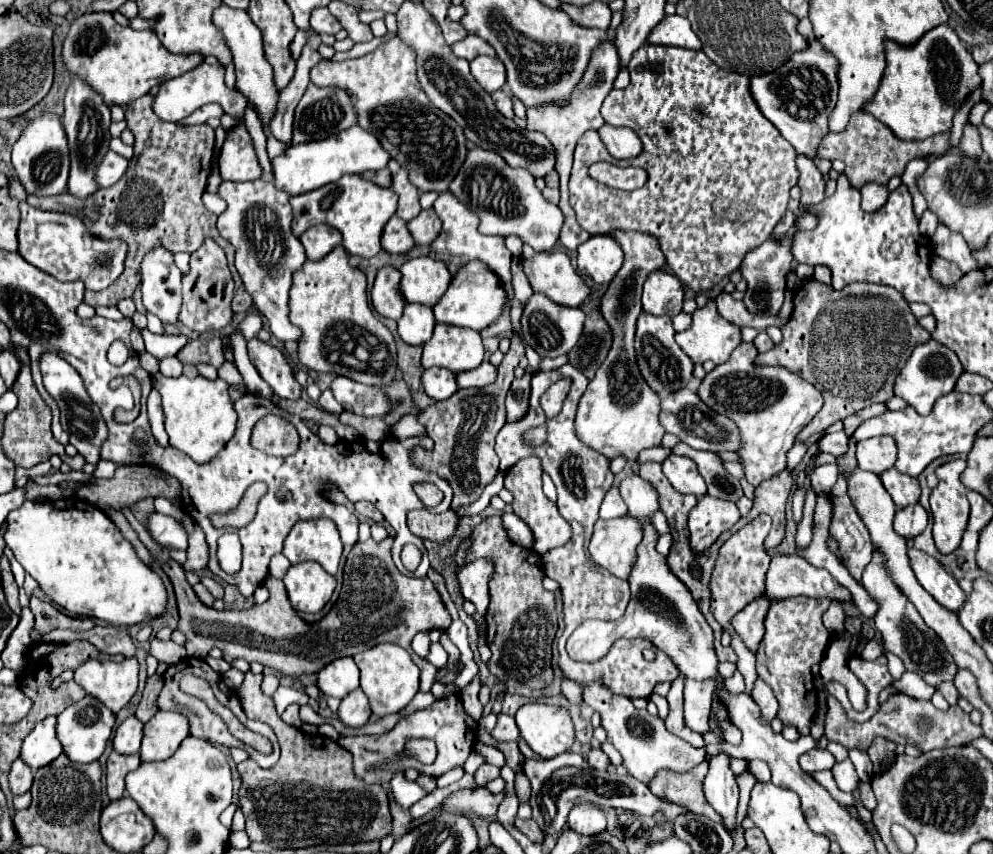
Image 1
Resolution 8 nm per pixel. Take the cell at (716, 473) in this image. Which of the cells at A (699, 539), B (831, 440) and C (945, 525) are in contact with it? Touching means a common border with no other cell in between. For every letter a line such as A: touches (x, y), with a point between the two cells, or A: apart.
A: touches (721, 499)
B: apart
C: apart

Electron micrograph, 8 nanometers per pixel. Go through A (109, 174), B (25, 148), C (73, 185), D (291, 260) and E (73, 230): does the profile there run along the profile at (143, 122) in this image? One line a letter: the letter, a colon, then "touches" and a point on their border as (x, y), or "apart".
A: touches (119, 179)
B: touches (46, 196)
C: touches (81, 199)
D: touches (233, 261)
E: touches (89, 234)

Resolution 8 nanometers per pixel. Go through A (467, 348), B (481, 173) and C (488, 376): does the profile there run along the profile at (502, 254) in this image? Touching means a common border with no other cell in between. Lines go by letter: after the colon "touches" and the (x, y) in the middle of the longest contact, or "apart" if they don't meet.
A: apart
B: touches (474, 213)
C: apart

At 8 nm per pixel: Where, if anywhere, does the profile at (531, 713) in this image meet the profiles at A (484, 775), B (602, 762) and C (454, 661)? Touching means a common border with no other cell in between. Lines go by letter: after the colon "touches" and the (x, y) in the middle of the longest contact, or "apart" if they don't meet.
A: apart
B: apart
C: apart

